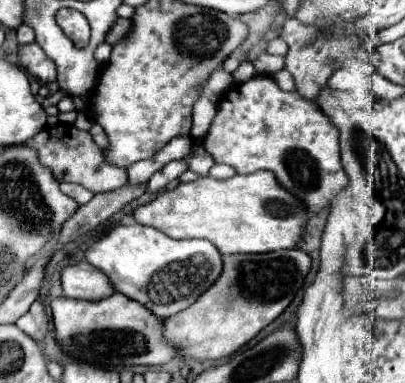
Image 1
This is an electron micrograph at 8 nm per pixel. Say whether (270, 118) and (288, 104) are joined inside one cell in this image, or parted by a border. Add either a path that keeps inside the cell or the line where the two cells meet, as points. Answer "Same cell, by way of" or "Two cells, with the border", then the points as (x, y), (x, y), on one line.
Same cell, by way of (275, 116)

